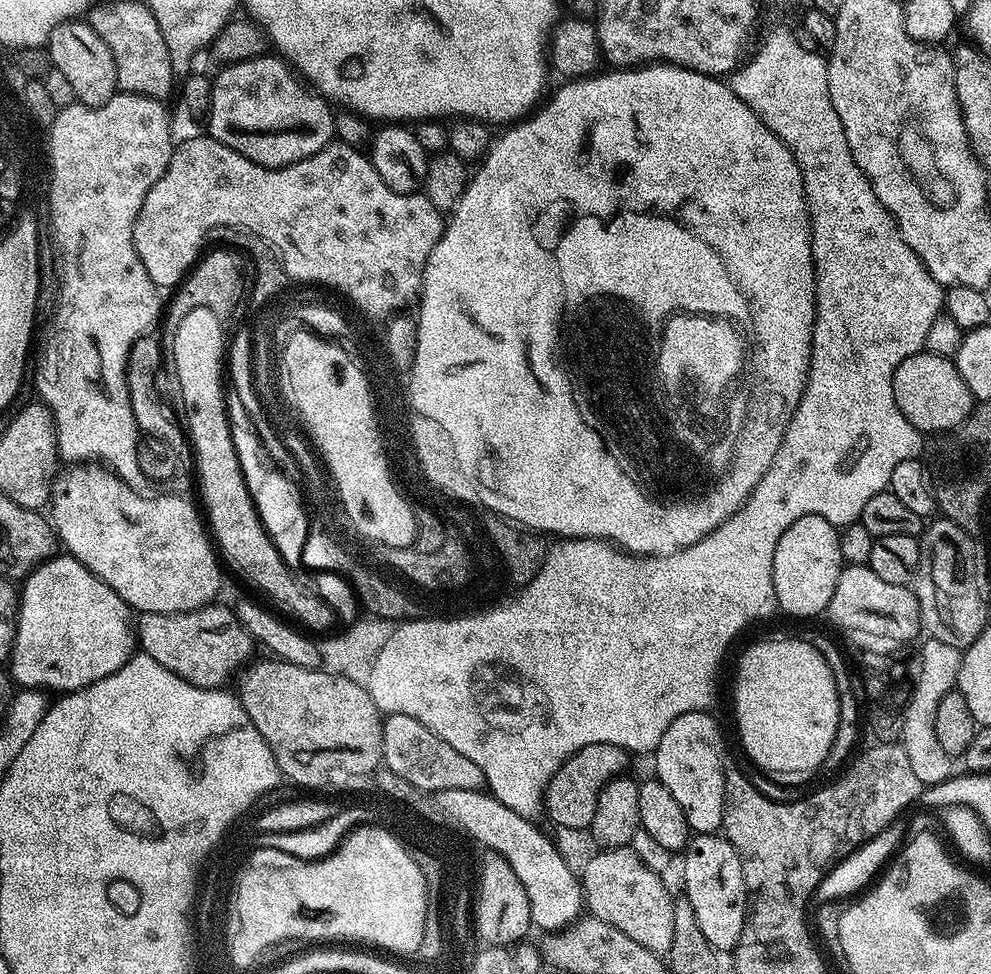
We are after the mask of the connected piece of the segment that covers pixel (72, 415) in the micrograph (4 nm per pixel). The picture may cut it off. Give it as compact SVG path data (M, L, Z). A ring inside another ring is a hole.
M120 92L97 108L87 108L85 104L77 102L69 108L57 111L47 136L46 156L50 161L50 183L46 193L48 216L52 219L52 236L56 239L56 252L60 255L60 297L56 300L56 317L52 320L52 329L49 330L48 341L44 344L44 357L36 368L36 388L40 391L39 399L51 408L52 418L56 421L56 450L59 459L68 460L64 462L103 462L121 480L133 486L147 485L149 479L139 468L138 429L127 388L128 356L131 354L132 344L145 335L150 329L148 327L156 319L157 323L162 316L161 293L150 274L146 274L146 266L142 266L142 258L138 258L138 250L134 246L134 222L138 218L138 210L142 210L142 202L146 202L150 186L158 182L158 178L162 178L172 157L174 139L172 140L172 128L168 125L168 112L164 107L159 100L152 100L148 96L135 96L133 92Z

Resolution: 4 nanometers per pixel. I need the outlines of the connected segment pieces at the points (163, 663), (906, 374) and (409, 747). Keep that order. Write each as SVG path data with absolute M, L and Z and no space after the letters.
M213 602L204 608L189 612L143 613L138 620L138 644L146 655L160 664L161 668L178 674L180 680L190 682L199 688L220 688L227 685L224 683L231 678L232 672L239 673L253 659L252 648L254 649L253 638L242 626L235 611L231 607L223 608L220 602Z
M925 351L914 353L894 370L892 385L898 410L906 414L908 421L921 434L947 433L957 429L968 420L974 409L972 391L956 369L955 359L946 356Z
M410 714L385 715L383 717L384 729L382 730L382 761L383 767L393 772L391 775L397 781L411 786L413 789L421 788L424 792L435 794L442 790L454 790L455 788L485 787L482 770L466 754L458 754L450 742L442 742L438 734L434 734L422 722L410 718Z

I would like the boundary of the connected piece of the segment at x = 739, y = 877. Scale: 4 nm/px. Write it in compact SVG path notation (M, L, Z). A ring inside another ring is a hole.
M696 834L689 839L688 847L682 853L682 859L684 859L682 892L687 897L688 906L694 908L691 918L698 920L702 934L706 934L706 942L710 942L710 946L714 946L717 953L731 953L744 929L750 903L750 893L742 874L739 854L723 835Z

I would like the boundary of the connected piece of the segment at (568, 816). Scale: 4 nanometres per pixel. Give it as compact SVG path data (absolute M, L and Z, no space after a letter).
M595 744L578 750L550 778L548 791L544 794L546 816L553 820L556 828L578 827L591 829L594 810L598 810L598 794L612 780L617 779L628 768L630 753L627 748L614 744Z

